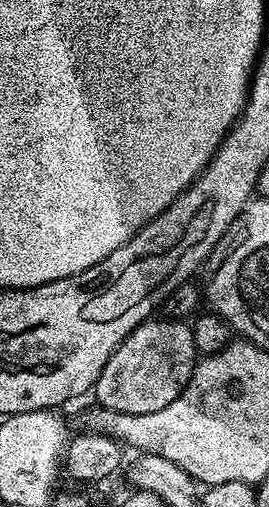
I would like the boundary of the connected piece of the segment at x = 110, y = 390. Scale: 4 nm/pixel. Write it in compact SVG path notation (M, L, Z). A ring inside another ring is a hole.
M149 318L130 333L116 347L114 354L106 362L102 374L94 389L95 403L106 410L114 410L122 414L154 414L154 410L162 410L162 406L170 406L178 394L190 382L198 363L198 353L194 346L194 334L187 323L167 318Z

